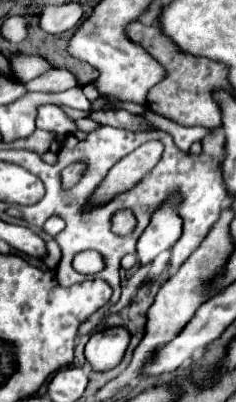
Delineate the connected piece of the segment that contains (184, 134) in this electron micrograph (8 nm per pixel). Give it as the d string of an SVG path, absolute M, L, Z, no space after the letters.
M149 109L146 110L144 117L155 124L160 130L169 133L173 137L177 147L185 153L190 152L192 143L200 141L210 131L210 129L202 126L185 127L178 125L153 113Z

